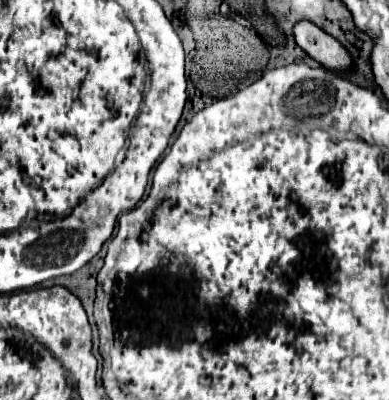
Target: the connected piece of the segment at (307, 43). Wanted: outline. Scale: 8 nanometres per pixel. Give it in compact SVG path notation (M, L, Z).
M298 21L292 29L298 47L302 47L312 59L322 63L326 69L348 69L352 59L348 51L320 27L310 21Z

